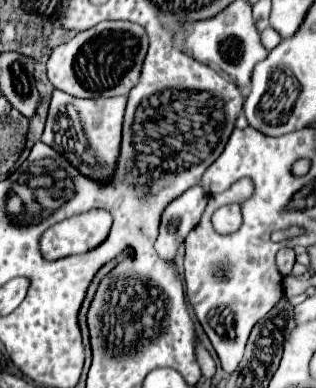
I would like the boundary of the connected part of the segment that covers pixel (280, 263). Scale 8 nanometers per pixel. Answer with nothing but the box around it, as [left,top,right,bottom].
[277,249,295,275]

